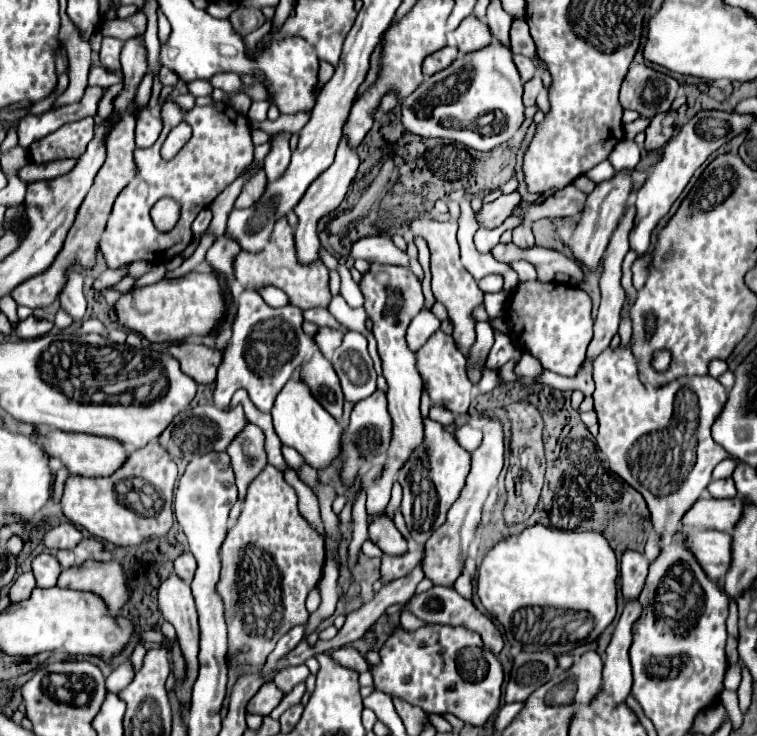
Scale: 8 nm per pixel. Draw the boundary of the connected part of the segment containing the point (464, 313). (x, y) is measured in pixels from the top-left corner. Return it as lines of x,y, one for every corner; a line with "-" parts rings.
422,214
420,218
412,220
410,230
414,234
424,236
424,240
428,242
430,248
430,270
432,270
432,292
436,296
438,302
442,302
448,310
448,318
454,326
452,338
458,344
458,350
462,354
468,354
470,346
476,340
476,320
472,318
472,310
476,306
480,306
484,302
484,292
476,286
476,280
468,274
468,270
462,266
460,262
460,254
458,254
458,242
456,242
456,230
458,224
440,224
436,220
432,220
430,214

